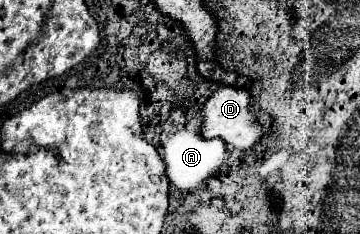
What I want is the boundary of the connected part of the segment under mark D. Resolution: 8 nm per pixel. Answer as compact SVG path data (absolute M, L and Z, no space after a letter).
M219 87L217 91L213 91L205 105L199 109L201 115L201 127L199 133L205 139L213 139L213 137L221 137L225 143L247 151L251 149L263 135L263 127L255 121L253 113L251 113L251 95L245 89L235 89L235 87Z

